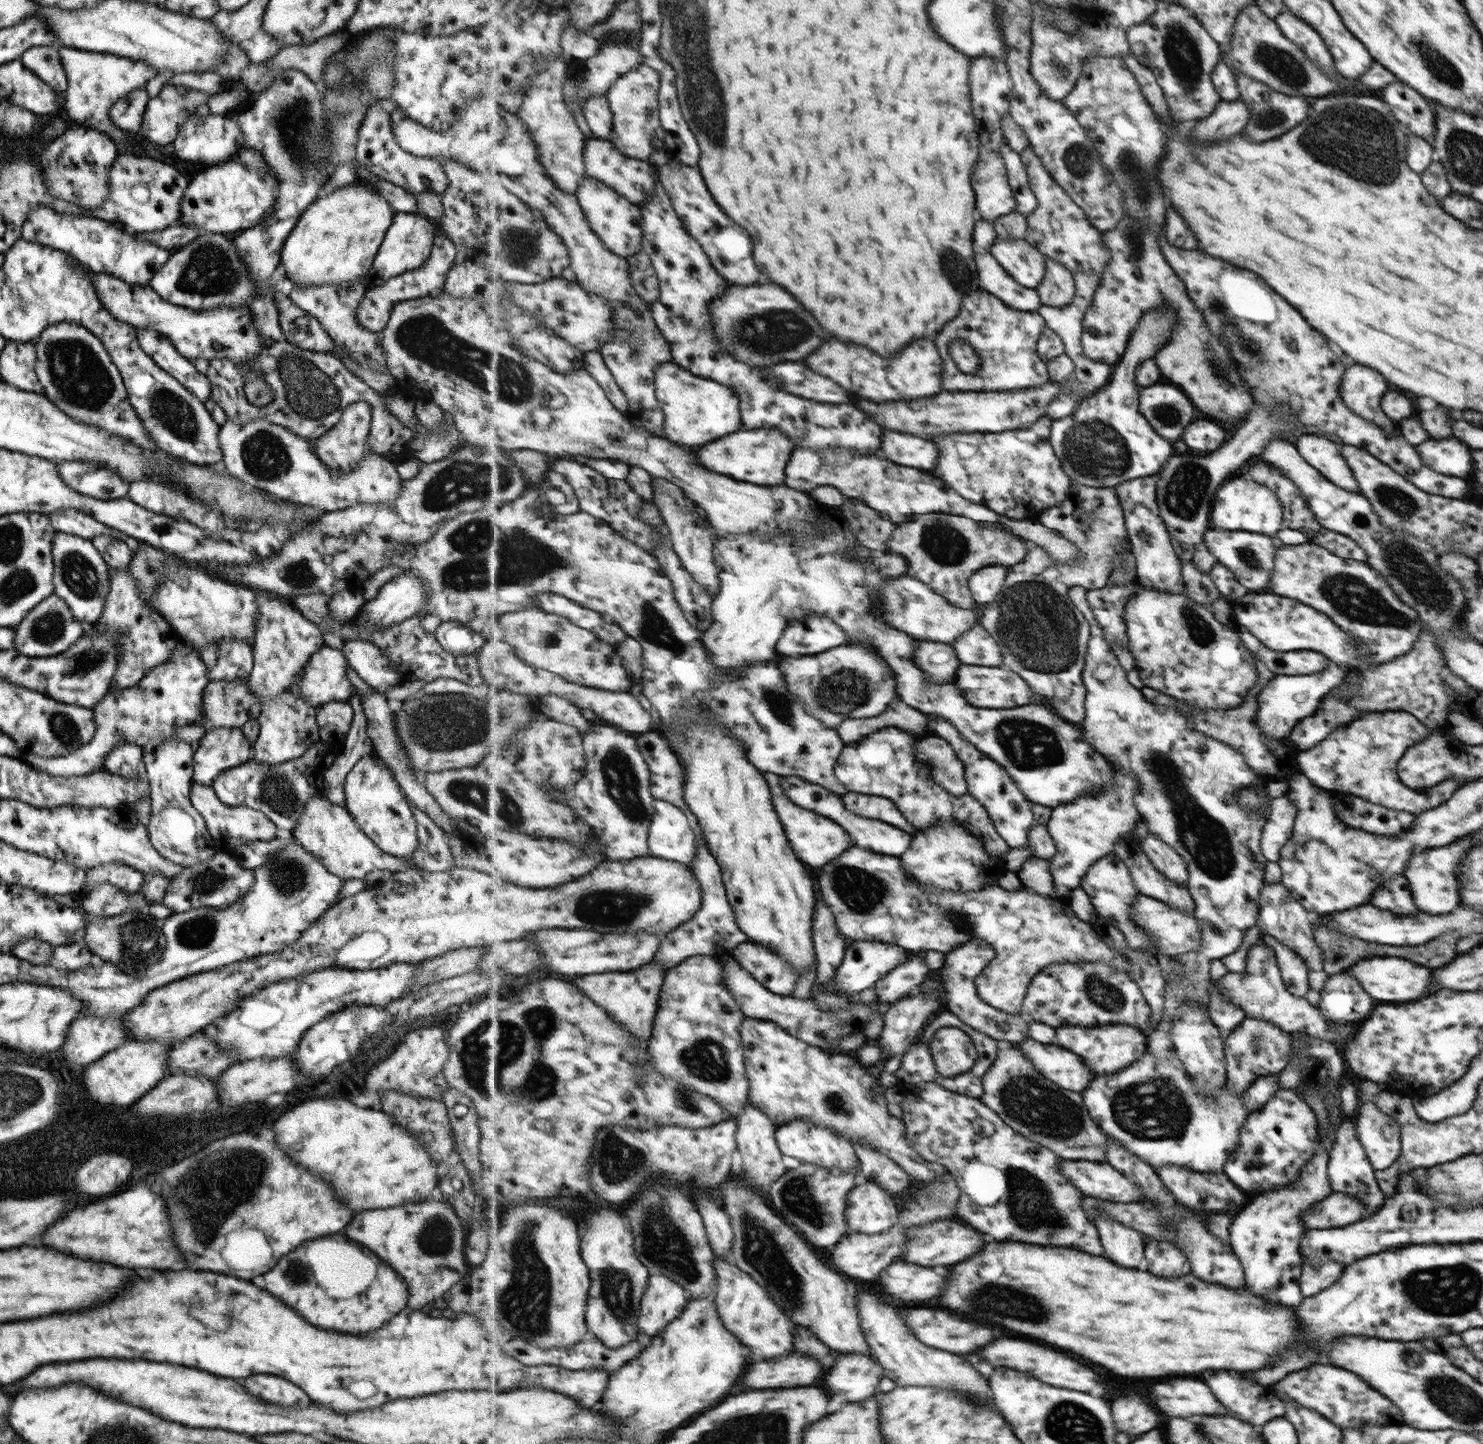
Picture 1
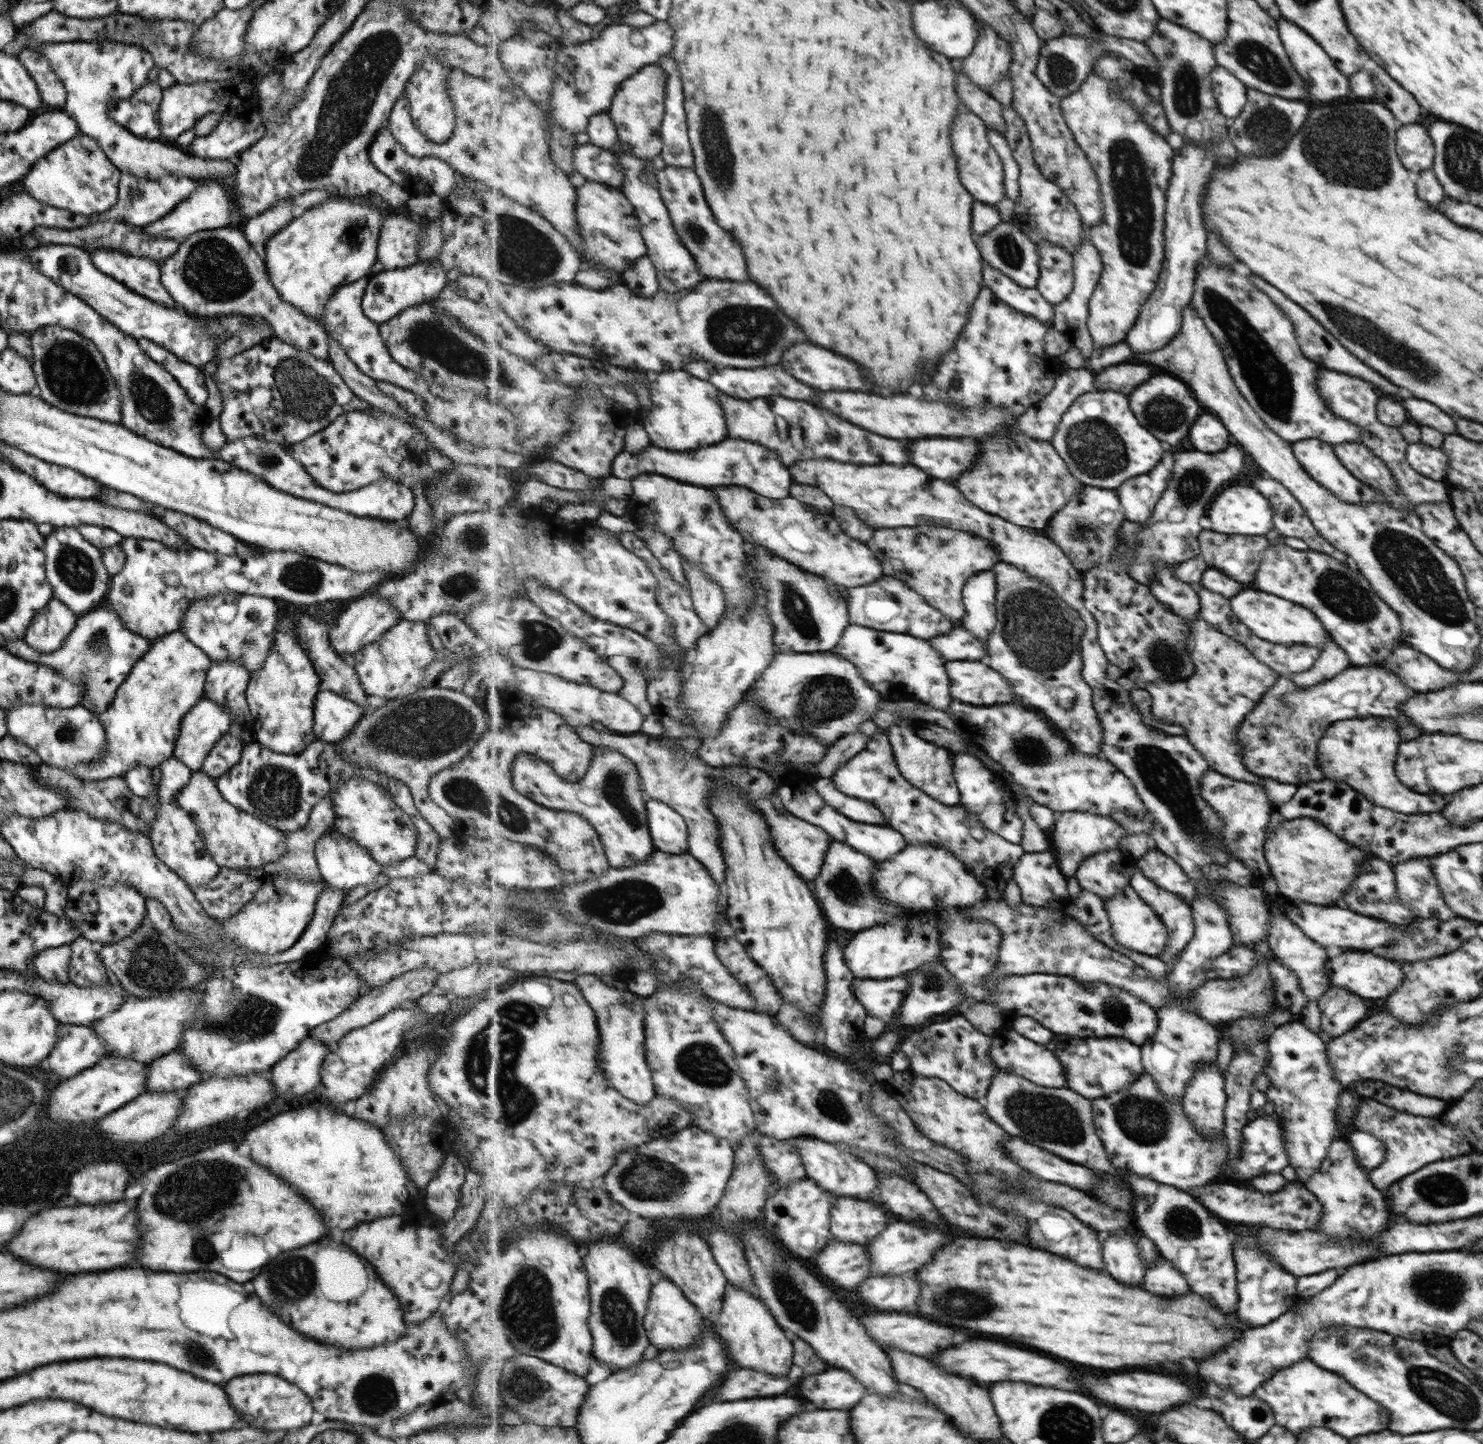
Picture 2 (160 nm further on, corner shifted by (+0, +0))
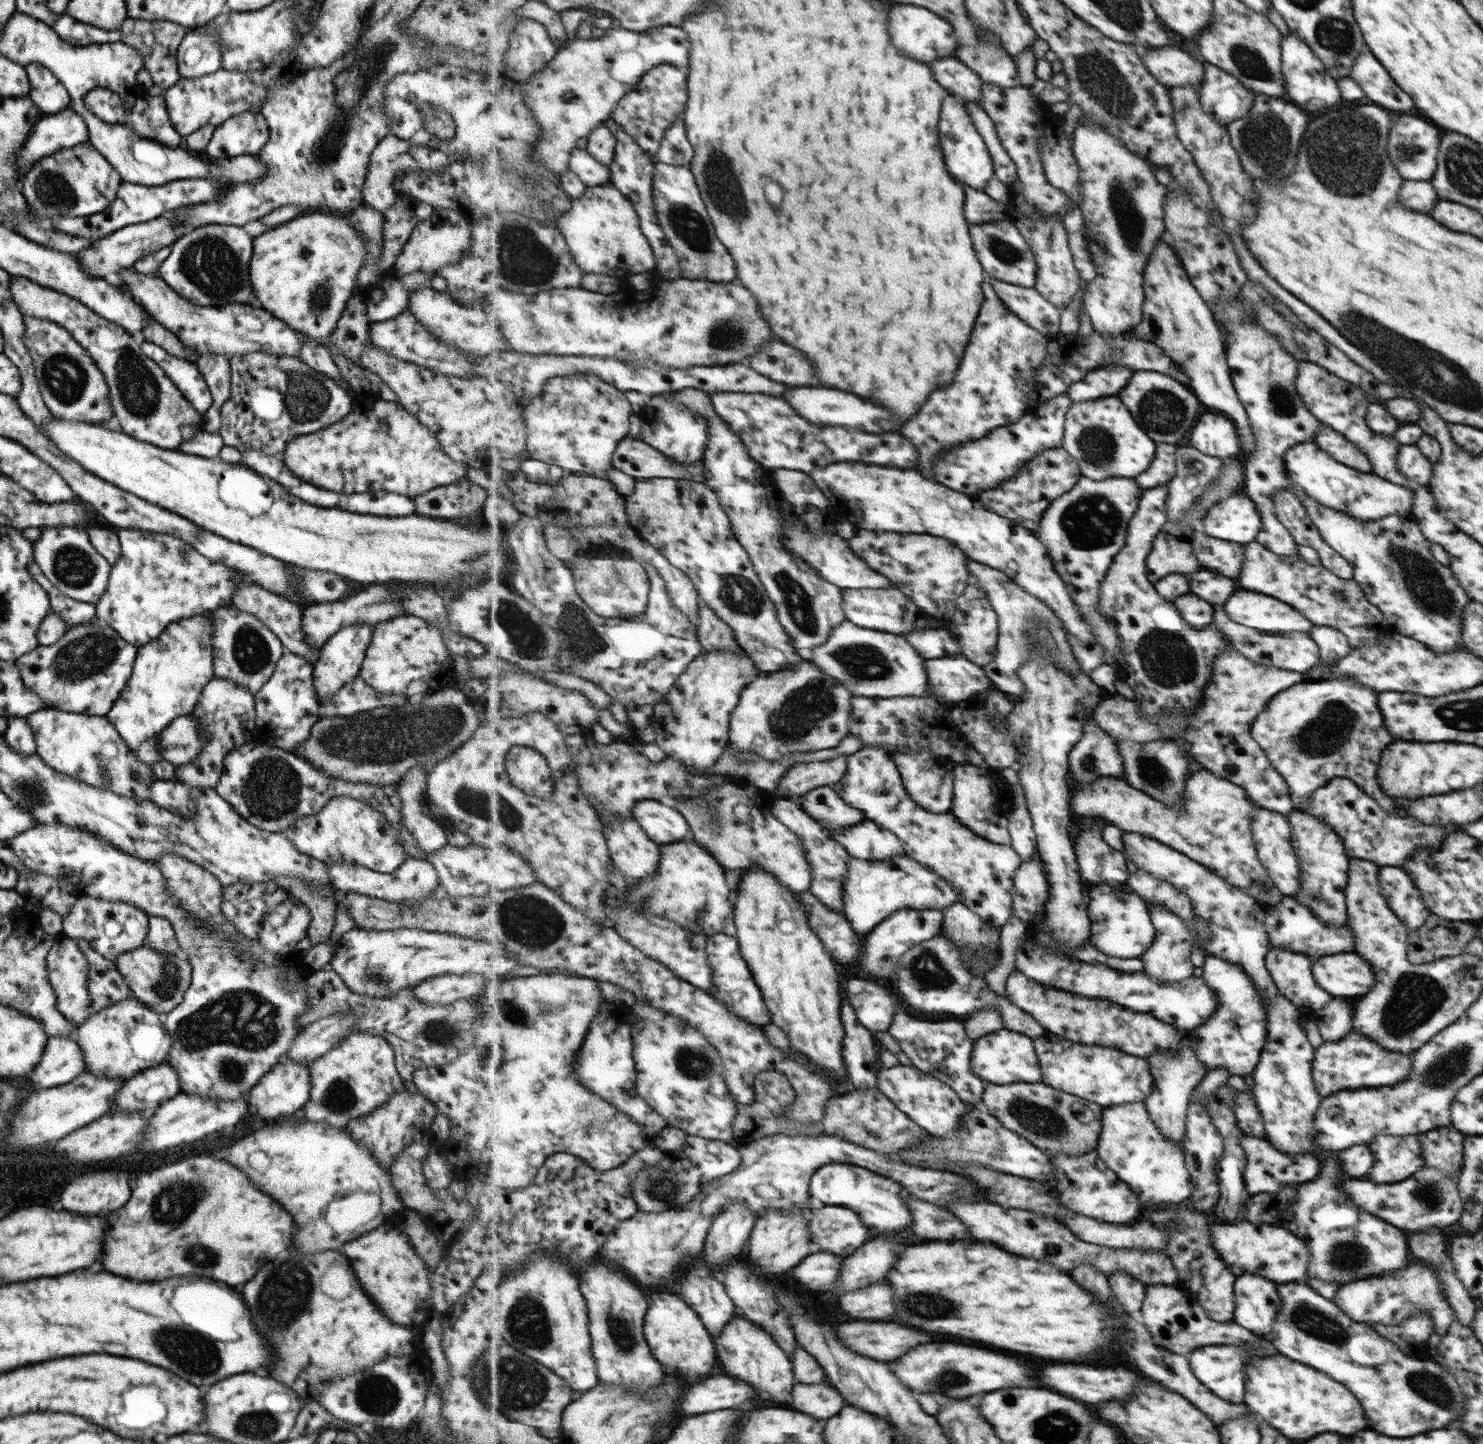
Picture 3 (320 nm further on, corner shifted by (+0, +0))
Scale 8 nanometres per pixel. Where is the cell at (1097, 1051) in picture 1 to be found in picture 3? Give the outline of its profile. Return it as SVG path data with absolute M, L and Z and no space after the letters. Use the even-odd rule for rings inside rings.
M1048 1032L1034 1042L1044 1073L1043 1083L1057 1090L1096 1102L1104 1108L1147 1101L1154 1093L1152 1066L1146 1058L1116 1048L1109 1050L1103 1046L1085 1046Z

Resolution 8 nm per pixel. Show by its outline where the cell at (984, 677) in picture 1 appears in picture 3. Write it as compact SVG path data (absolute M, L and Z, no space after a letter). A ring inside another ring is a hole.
M952 654L948 657L926 659L929 668L930 694L945 696L951 703L967 700L996 688L989 679L983 666L971 662L963 654Z

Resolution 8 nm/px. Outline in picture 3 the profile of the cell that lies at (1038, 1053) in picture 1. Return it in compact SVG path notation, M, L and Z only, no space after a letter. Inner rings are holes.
M1006 1029L983 1035L975 1040L972 1071L979 1078L993 1084L1043 1083L1044 1079L1034 1040L1029 1035Z

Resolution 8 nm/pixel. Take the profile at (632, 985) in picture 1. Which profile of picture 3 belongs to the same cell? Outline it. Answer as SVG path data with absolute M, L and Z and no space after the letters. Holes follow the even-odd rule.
M604 999L602 1009L592 1023L592 1029L585 1037L584 1044L574 1062L574 1074L593 1094L612 1102L621 1112L628 1114L633 1122L644 1126L649 1138L654 1139L663 1128L668 1126L666 1118L663 1118L636 1090L638 1069L634 1059L634 1046L632 1039L632 1027L613 1026L603 1024L603 1014L609 1014L613 1010L613 1004Z

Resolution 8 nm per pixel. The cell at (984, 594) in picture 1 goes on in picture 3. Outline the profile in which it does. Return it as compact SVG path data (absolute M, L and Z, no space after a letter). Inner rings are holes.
M971 581L966 591L956 600L957 612L952 616L953 628L950 631L961 643L962 654L979 666L987 666L996 659L999 625L997 611L991 606L987 593Z

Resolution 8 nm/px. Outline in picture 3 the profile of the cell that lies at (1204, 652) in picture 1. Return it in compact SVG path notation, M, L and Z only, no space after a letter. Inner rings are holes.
M1225 649L1214 658L1212 676L1203 687L1202 700L1192 710L1178 714L1186 722L1184 741L1190 744L1189 752L1203 769L1236 783L1256 806L1284 816L1293 810L1289 787L1252 738L1251 724L1273 696L1303 682L1301 676L1297 672L1253 664L1235 649Z

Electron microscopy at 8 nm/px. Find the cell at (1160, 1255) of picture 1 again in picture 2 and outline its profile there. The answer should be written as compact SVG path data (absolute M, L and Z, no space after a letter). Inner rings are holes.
M1158 1254L1159 1260L1155 1260L1153 1268L1147 1270L1145 1286L1149 1292L1161 1296L1161 1298L1175 1298L1189 1292L1189 1286L1185 1284L1183 1276L1175 1270L1175 1266Z

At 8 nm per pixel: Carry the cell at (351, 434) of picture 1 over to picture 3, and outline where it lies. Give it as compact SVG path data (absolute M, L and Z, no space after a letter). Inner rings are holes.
M377 400L357 402L342 420L291 440L279 455L283 465L297 479L334 493L386 490L410 499L469 475L468 467L451 461L427 428L398 402L383 400L383 420L375 418L375 404Z

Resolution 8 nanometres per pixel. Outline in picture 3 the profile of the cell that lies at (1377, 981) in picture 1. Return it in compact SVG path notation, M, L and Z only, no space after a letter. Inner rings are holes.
M1353 952L1314 958L1311 968L1315 984L1335 997L1358 999L1375 982L1372 967Z

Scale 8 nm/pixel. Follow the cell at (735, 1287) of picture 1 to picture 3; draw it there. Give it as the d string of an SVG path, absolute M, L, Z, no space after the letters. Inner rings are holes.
M739 1314L718 1338L715 1339L716 1352L723 1362L723 1373L751 1384L757 1393L769 1393L771 1401L778 1406L781 1402L787 1402L785 1406L788 1406L797 1383L793 1362L768 1330Z

